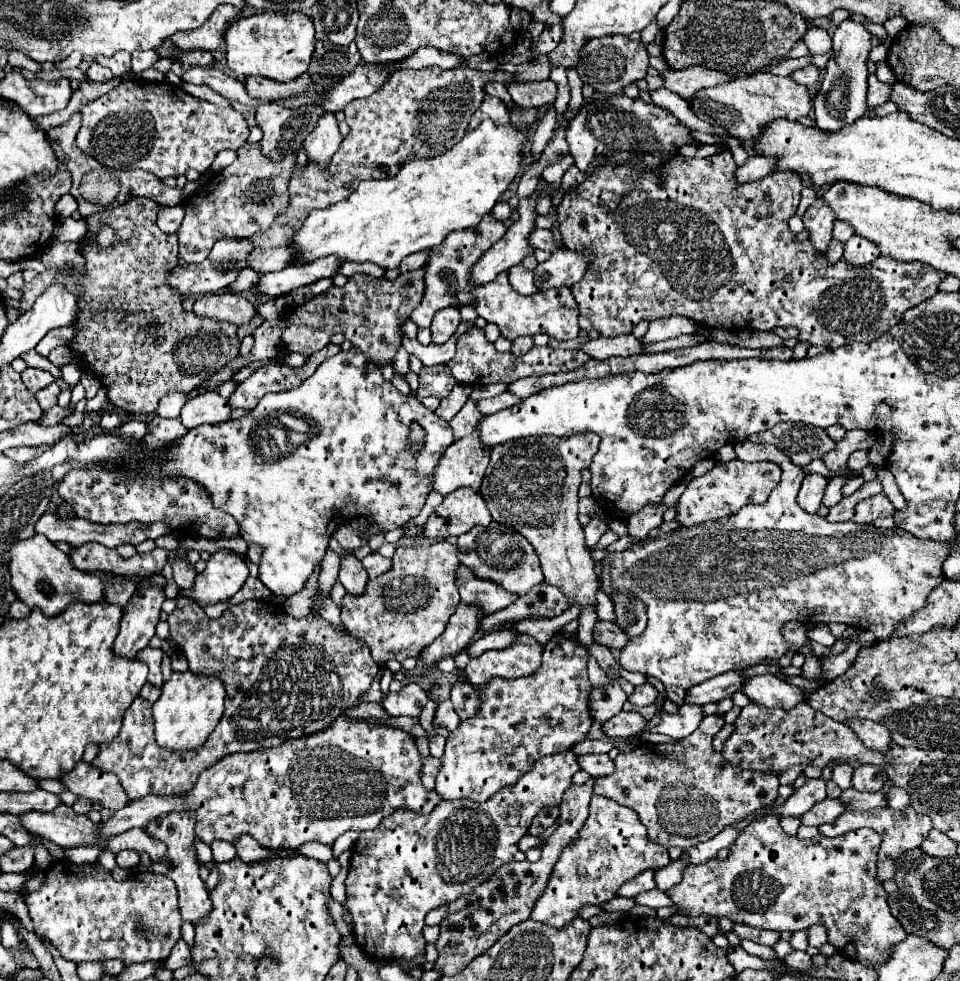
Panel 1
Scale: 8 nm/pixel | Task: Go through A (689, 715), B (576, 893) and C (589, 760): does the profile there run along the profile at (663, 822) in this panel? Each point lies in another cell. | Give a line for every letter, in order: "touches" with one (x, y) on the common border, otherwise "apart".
A: touches (692, 732)
B: touches (638, 818)
C: touches (608, 774)

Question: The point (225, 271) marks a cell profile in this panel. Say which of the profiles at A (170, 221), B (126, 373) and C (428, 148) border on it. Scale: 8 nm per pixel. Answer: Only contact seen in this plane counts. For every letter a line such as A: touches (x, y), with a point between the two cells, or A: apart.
A: apart
B: touches (169, 284)
C: touches (252, 243)

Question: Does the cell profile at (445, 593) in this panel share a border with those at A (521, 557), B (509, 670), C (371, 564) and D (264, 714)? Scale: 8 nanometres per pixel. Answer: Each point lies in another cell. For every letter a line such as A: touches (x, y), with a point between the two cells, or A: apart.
A: touches (457, 554)
B: apart
C: touches (383, 572)
D: touches (363, 643)

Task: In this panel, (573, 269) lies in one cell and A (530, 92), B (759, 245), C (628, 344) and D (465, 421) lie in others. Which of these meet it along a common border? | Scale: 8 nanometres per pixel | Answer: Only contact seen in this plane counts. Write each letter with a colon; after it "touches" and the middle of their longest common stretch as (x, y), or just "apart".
A: apart
B: touches (587, 266)
C: apart
D: apart

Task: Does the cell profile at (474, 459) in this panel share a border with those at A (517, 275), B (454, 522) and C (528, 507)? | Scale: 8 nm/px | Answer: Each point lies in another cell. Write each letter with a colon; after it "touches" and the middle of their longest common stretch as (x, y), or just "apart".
A: apart
B: touches (460, 487)
C: touches (485, 470)

